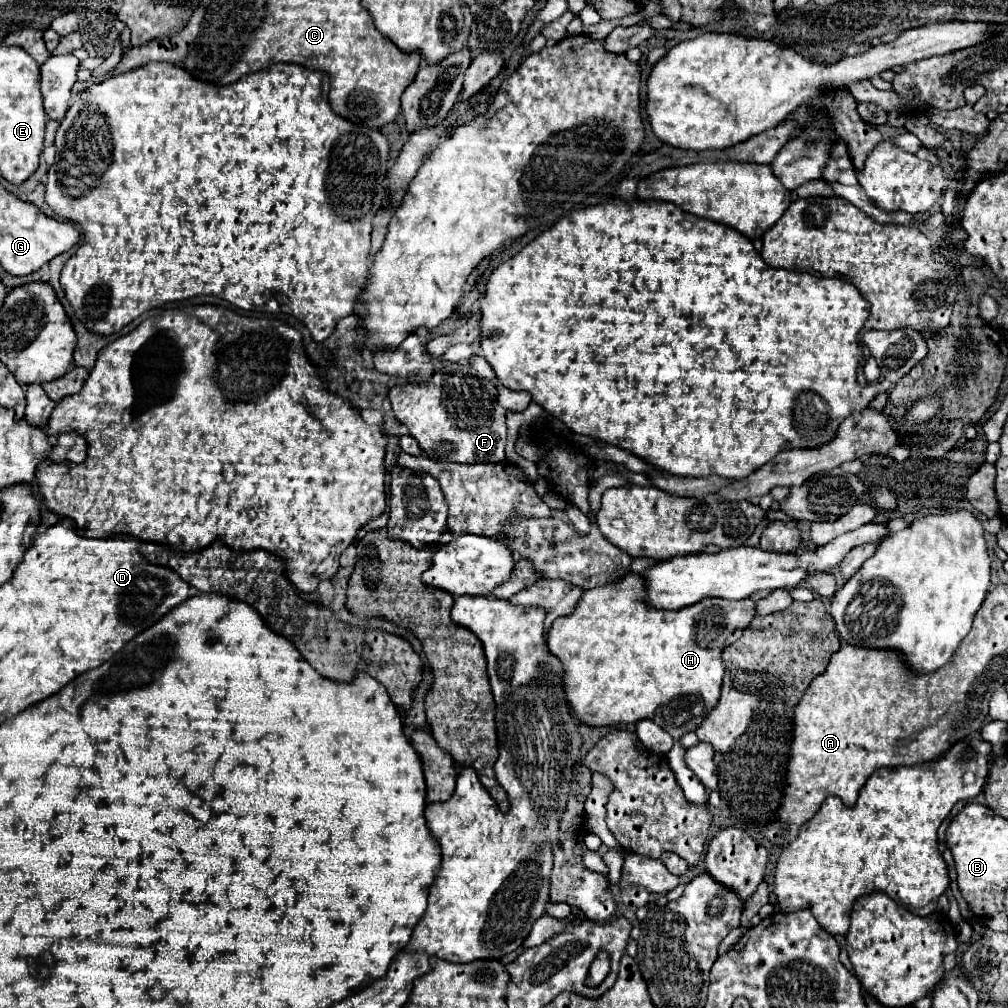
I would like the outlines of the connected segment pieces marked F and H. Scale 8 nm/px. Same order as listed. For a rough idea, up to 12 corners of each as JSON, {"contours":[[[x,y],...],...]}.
{"contours":[[[447,363],[389,389],[439,463],[505,459],[495,383]],[[643,579],[585,591],[553,621],[565,697],[587,727],[655,721],[685,797],[681,737],[719,701],[723,641],[751,599],[679,611]]]}

